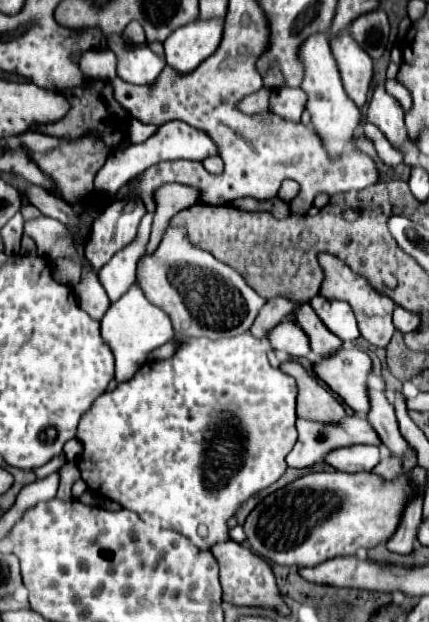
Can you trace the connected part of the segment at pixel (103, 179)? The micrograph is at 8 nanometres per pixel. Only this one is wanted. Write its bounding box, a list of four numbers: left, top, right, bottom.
[94,120,217,195]

